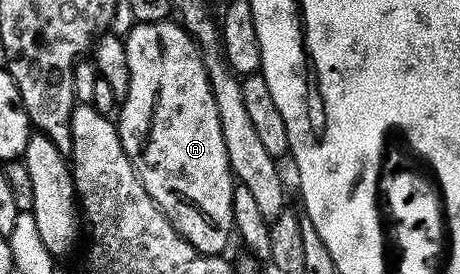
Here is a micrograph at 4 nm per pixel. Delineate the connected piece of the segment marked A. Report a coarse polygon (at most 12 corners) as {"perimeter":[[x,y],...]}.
{"perimeter":[[172,19],[124,37],[127,158],[204,256],[233,236],[205,62]]}

